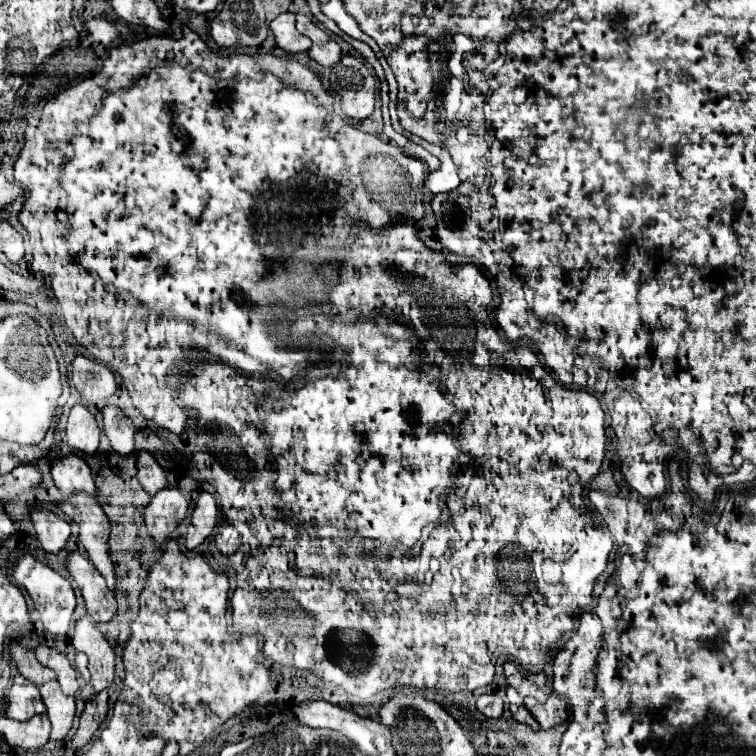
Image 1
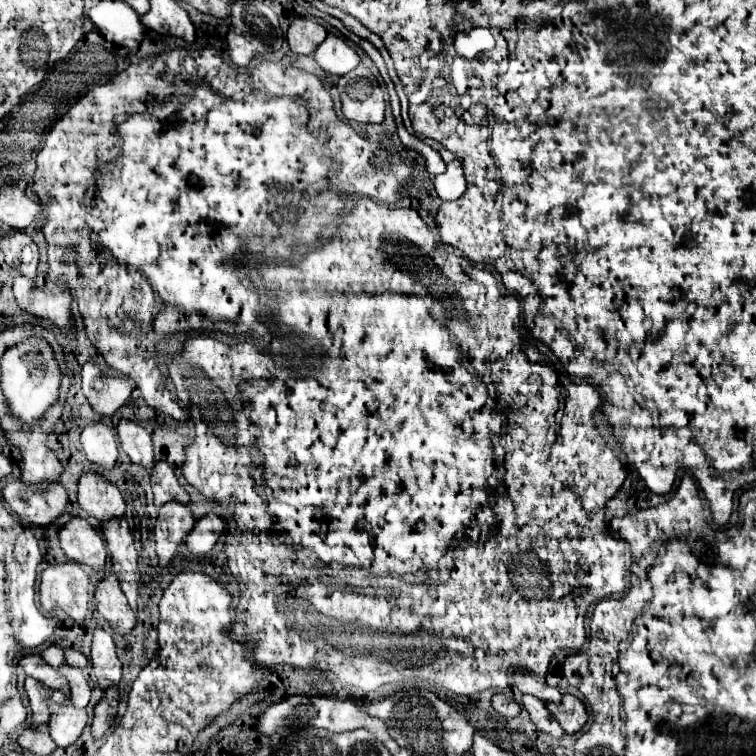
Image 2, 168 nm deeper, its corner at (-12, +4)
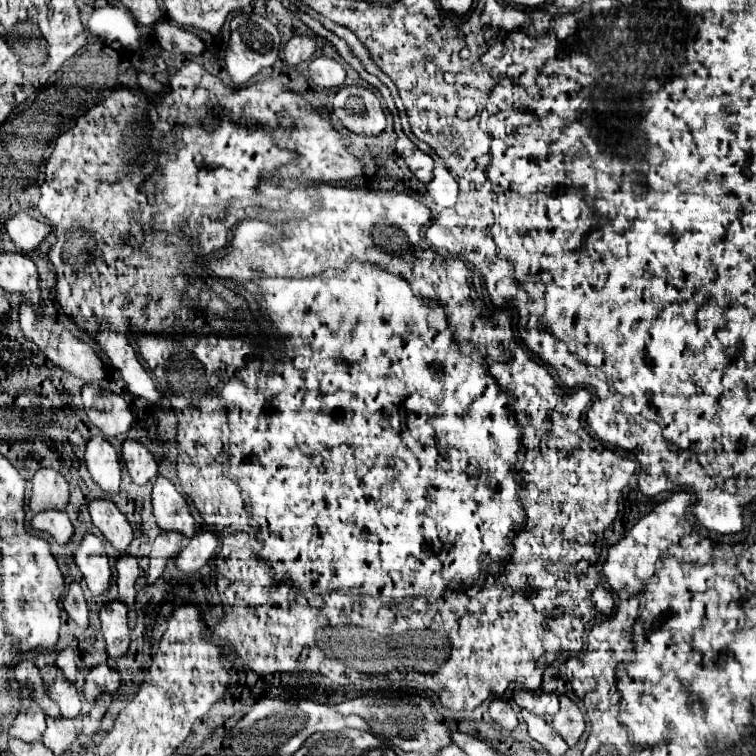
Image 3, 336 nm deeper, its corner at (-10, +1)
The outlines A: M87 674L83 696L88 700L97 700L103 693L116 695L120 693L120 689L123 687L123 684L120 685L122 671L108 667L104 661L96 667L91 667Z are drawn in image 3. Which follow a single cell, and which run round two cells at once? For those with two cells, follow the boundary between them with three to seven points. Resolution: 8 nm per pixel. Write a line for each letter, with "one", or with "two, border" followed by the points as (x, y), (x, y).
A: one

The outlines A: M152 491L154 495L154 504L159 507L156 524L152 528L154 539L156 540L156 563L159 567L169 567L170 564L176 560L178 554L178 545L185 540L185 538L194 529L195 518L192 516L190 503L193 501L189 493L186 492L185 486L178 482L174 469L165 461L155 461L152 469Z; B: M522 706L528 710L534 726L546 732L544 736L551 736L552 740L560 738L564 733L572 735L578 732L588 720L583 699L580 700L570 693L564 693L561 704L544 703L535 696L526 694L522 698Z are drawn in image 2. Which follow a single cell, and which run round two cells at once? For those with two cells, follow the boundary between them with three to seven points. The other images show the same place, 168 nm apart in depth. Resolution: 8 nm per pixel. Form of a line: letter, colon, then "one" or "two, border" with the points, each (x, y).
A: two, border (189, 504), (168, 500), (159, 507)
B: two, border (546, 703), (545, 707), (565, 732)

